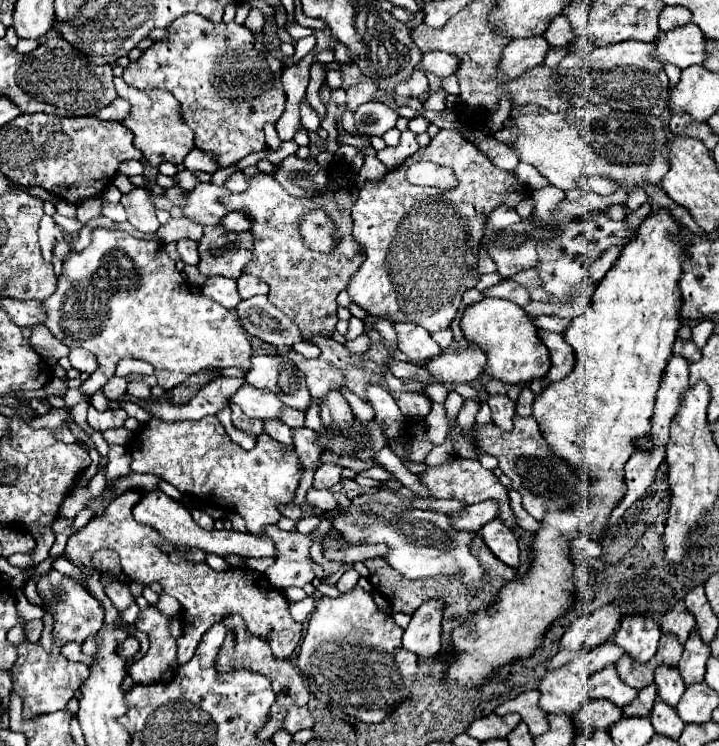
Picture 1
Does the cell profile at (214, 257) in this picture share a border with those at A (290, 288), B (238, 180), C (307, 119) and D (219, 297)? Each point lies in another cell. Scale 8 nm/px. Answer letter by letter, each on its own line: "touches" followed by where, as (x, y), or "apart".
A: touches (251, 251)
B: apart
C: apart
D: touches (223, 276)

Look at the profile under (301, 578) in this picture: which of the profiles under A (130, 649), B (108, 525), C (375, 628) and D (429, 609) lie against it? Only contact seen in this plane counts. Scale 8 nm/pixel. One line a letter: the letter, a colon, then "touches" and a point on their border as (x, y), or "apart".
A: apart
B: touches (270, 583)
C: apart
D: apart

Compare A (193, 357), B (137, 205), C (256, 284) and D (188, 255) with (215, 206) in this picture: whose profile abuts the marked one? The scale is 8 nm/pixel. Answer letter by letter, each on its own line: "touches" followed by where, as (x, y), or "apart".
A: apart
B: apart
C: apart
D: apart

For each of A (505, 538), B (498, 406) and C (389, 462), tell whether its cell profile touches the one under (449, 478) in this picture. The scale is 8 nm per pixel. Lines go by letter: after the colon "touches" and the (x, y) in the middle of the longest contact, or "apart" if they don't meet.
A: touches (505, 524)
B: apart
C: touches (424, 485)

